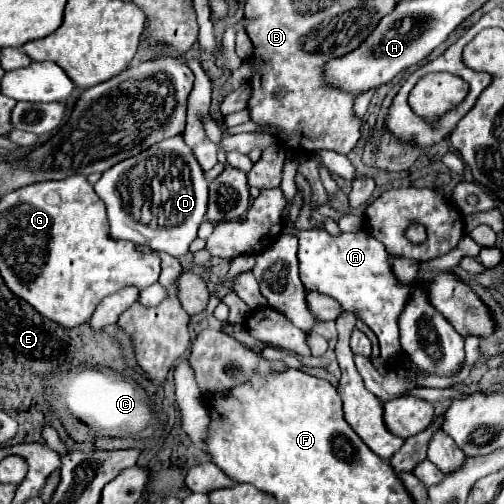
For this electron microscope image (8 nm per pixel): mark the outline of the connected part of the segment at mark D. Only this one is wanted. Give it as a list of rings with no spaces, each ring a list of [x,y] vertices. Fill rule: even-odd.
[[[172,137],[142,151],[138,157],[124,159],[112,169],[104,171],[100,181],[94,185],[94,189],[98,197],[106,203],[112,237],[132,241],[138,245],[148,245],[154,251],[164,251],[174,257],[182,257],[188,253],[188,247],[196,239],[196,231],[206,217],[206,203],[208,203],[206,185],[208,183],[204,179],[204,173],[198,161],[194,159],[190,147],[184,143],[182,137]],[[150,169],[162,169],[164,207],[160,205],[158,211],[154,207],[152,221],[140,223],[140,209],[148,203],[146,199],[142,203],[132,203],[132,201],[128,203],[128,183],[148,183],[148,187],[152,189]]]

